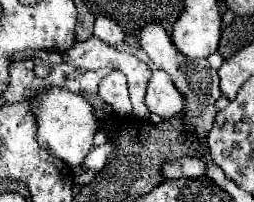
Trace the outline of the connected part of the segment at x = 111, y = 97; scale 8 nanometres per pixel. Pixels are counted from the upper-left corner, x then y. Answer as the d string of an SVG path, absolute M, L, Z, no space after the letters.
M111 71L99 83L99 97L109 103L117 115L129 113L129 91L127 81L121 71Z

